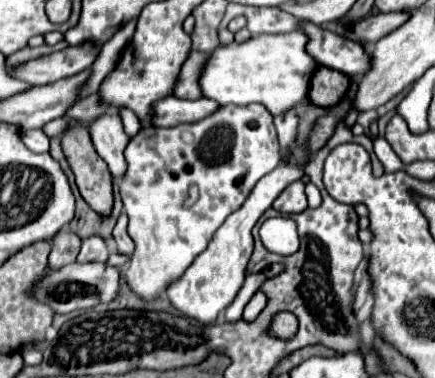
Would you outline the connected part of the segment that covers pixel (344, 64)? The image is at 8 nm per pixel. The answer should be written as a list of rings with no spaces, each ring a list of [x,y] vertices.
[[[301,22],[301,32],[307,34],[307,54],[315,58],[317,64],[331,70],[339,70],[347,76],[363,74],[369,68],[369,56],[359,42],[347,40],[335,32],[329,32],[313,22]]]

